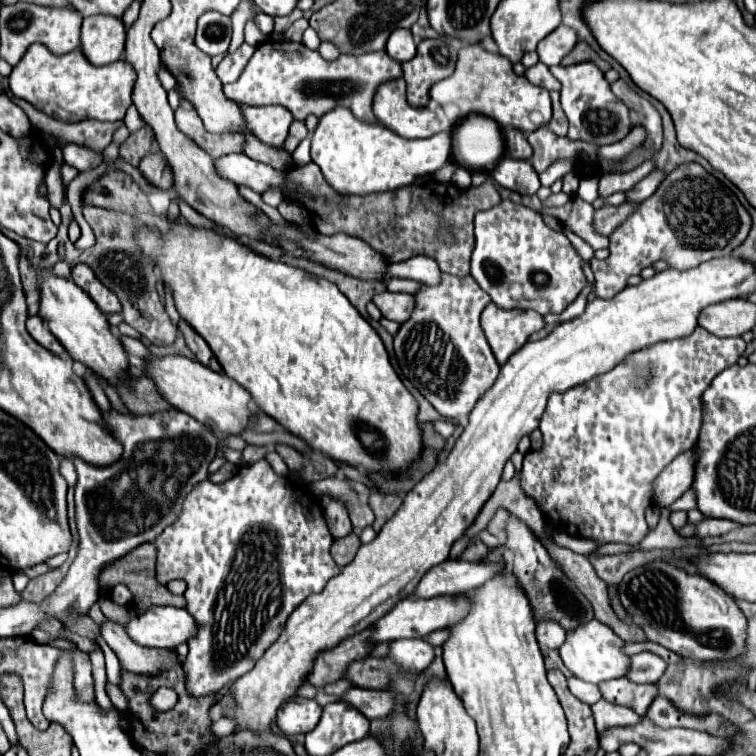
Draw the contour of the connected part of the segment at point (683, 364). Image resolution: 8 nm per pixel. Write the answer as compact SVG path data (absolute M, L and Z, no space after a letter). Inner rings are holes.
M696 327L692 335L682 337L682 339L672 339L672 341L662 341L644 349L638 349L634 353L630 353L628 357L624 357L614 369L610 369L604 375L598 375L562 395L552 395L550 403L546 407L546 413L542 417L540 423L540 431L544 437L542 449L540 451L528 451L524 457L524 467L520 473L520 487L522 491L536 501L538 509L542 511L544 519L548 521L548 525L556 531L564 531L576 539L588 539L594 541L596 545L606 545L606 543L630 543L630 545L638 545L646 535L648 535L648 525L644 519L646 509L652 505L652 483L654 479L660 475L660 471L680 453L692 449L698 441L698 433L702 427L702 393L708 389L708 385L712 383L712 379L724 371L726 367L732 367L736 363L724 363L724 341L714 335L710 335L706 329Z

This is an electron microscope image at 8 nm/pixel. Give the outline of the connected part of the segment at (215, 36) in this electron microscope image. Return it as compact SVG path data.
M206 11L198 19L196 27L196 45L208 53L210 57L214 55L226 55L230 47L230 17L218 13L218 11Z

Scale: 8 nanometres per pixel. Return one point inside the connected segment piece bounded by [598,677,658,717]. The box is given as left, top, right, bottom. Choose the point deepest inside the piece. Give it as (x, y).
(622, 691)

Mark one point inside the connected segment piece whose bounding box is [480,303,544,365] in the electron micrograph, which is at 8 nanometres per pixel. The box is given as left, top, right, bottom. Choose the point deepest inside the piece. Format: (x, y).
(506, 331)

